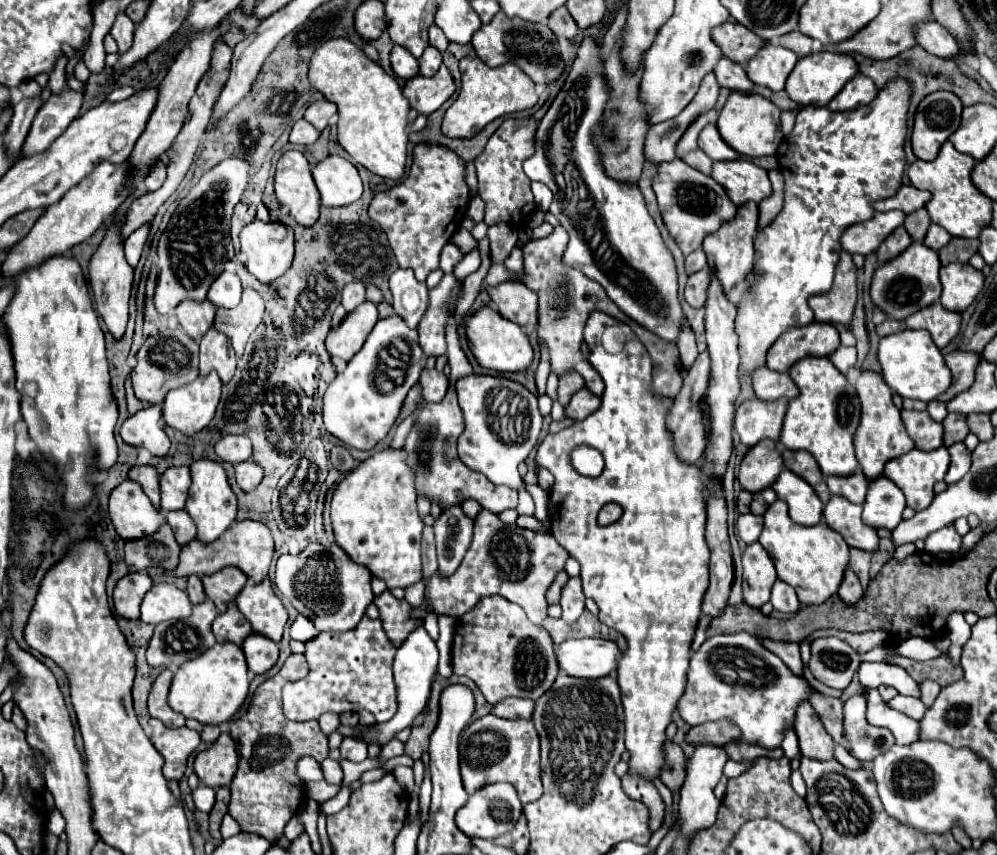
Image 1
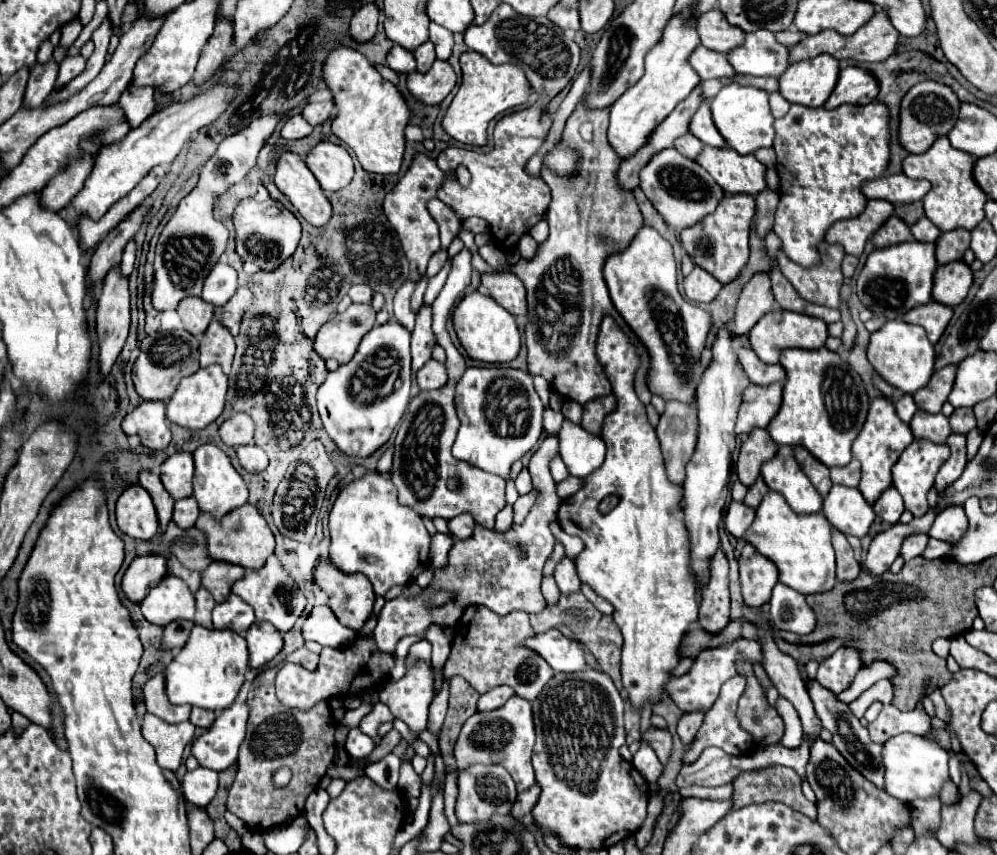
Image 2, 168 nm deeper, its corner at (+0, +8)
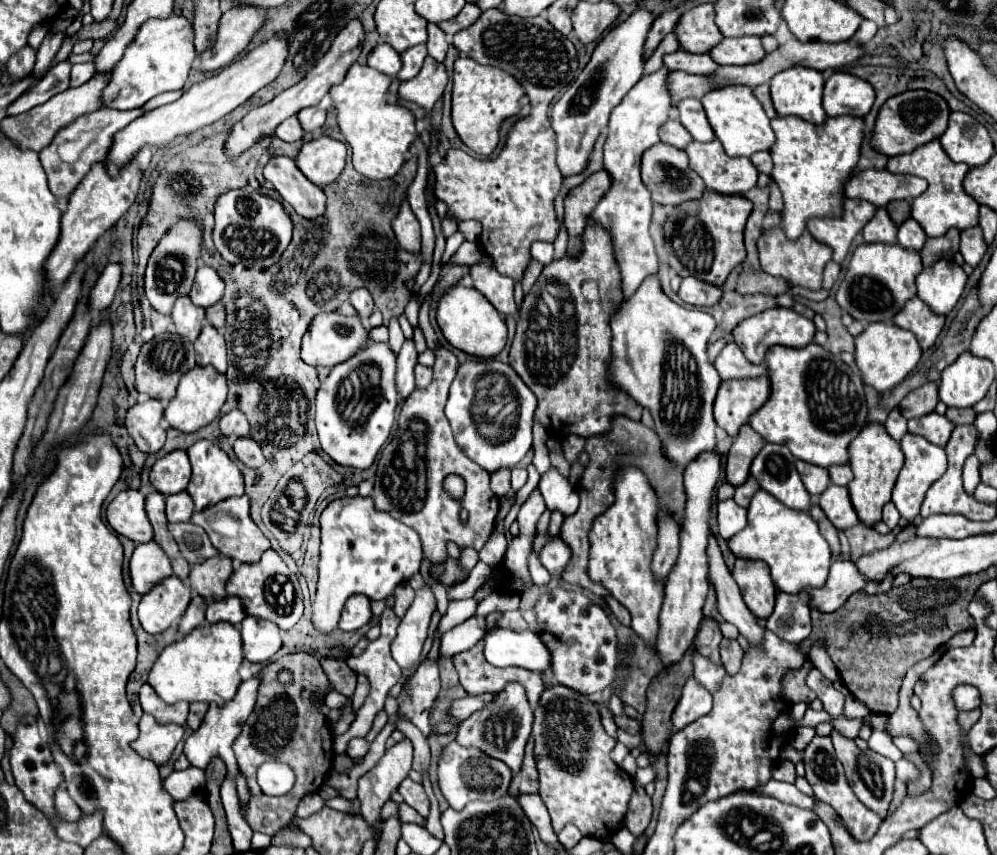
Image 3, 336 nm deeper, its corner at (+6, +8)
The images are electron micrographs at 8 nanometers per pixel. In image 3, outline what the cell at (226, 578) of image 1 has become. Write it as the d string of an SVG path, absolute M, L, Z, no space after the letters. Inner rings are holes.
M217 555L217 557L211 557L211 559L195 565L191 569L189 583L197 595L205 597L207 601L217 601L227 595L225 585L229 581L231 573L233 573L231 559Z

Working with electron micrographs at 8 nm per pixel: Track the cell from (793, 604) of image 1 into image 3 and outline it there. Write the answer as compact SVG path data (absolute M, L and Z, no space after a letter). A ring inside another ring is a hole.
M777 591L775 609L767 617L769 631L789 643L801 643L811 635L811 617L809 607L801 595L789 595Z

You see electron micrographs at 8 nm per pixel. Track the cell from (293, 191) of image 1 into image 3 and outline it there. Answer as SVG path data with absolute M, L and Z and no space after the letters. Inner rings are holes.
M271 157L271 161L265 165L265 179L269 181L269 183L273 183L273 187L275 187L275 191L301 215L301 217L305 217L305 219L317 219L317 217L321 217L323 213L325 213L325 193L317 187L317 185L313 185L301 171L299 171L299 167L295 165L295 161L293 159L289 159L289 157Z

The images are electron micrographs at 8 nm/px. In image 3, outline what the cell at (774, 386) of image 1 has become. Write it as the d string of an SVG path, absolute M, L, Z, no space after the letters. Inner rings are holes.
M729 341L721 349L721 353L715 359L715 369L723 381L761 377L761 375L767 375L769 371L765 365L753 365L751 361L747 361L747 357L743 355L741 347L735 345L735 341Z

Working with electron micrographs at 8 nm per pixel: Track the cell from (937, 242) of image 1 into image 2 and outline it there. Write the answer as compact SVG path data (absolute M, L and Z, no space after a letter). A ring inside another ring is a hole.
M921 217L921 219L911 227L911 235L913 235L917 241L935 243L937 237L941 235L941 231L939 231L927 217Z

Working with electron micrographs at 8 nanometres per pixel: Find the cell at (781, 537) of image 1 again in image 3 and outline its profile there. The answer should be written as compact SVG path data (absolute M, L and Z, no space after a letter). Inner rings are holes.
M759 491L749 505L749 523L729 539L729 549L737 557L761 559L771 567L773 583L779 591L801 593L809 587L823 587L831 567L831 551L809 513L787 509L771 493Z

